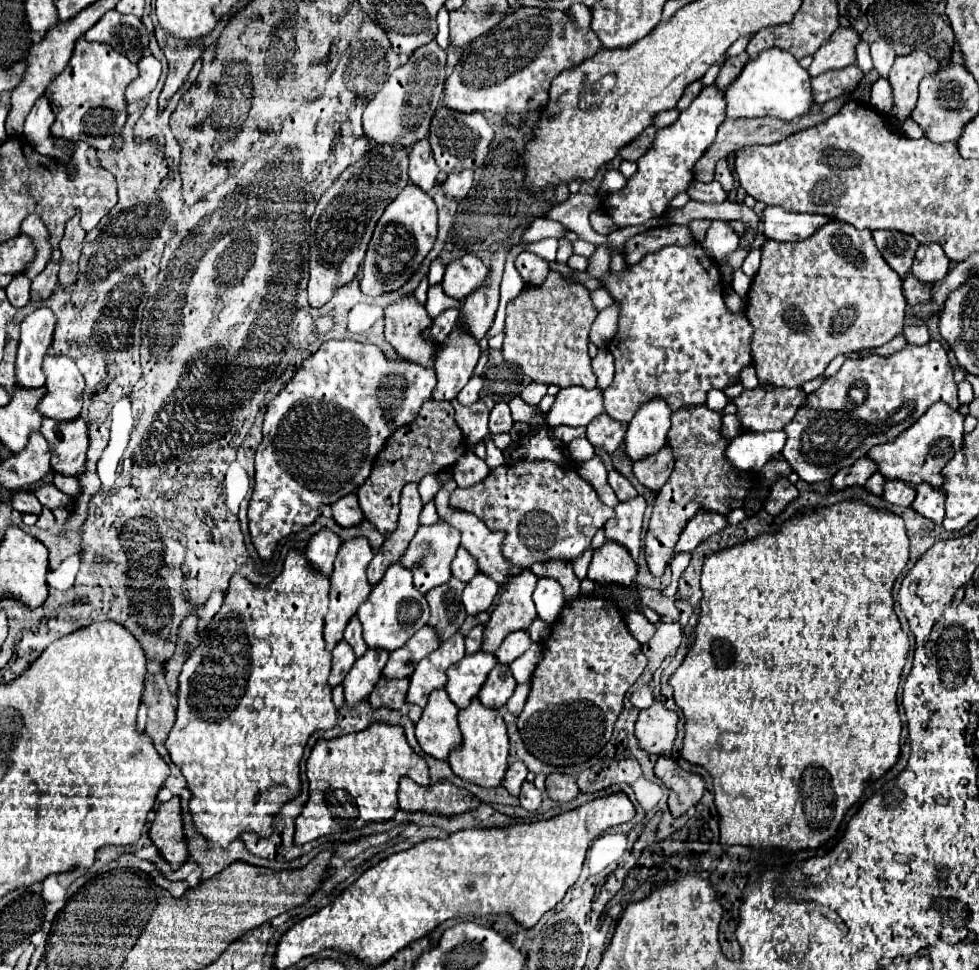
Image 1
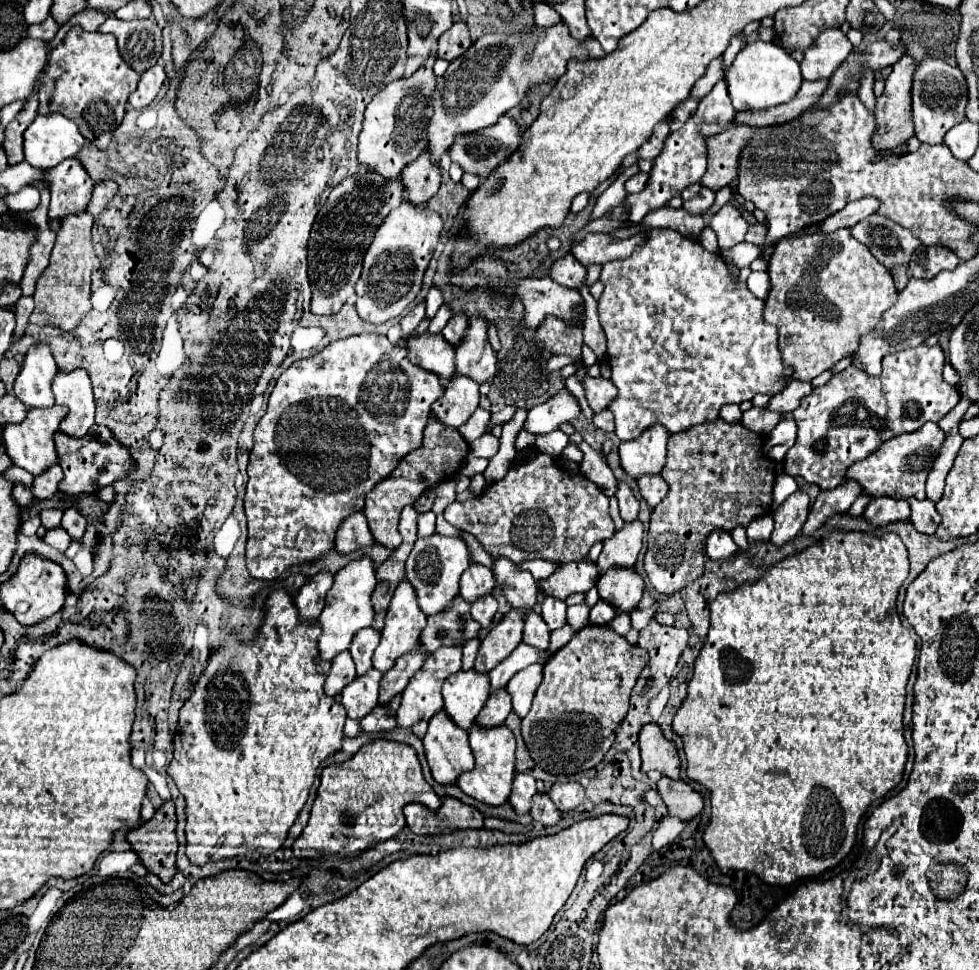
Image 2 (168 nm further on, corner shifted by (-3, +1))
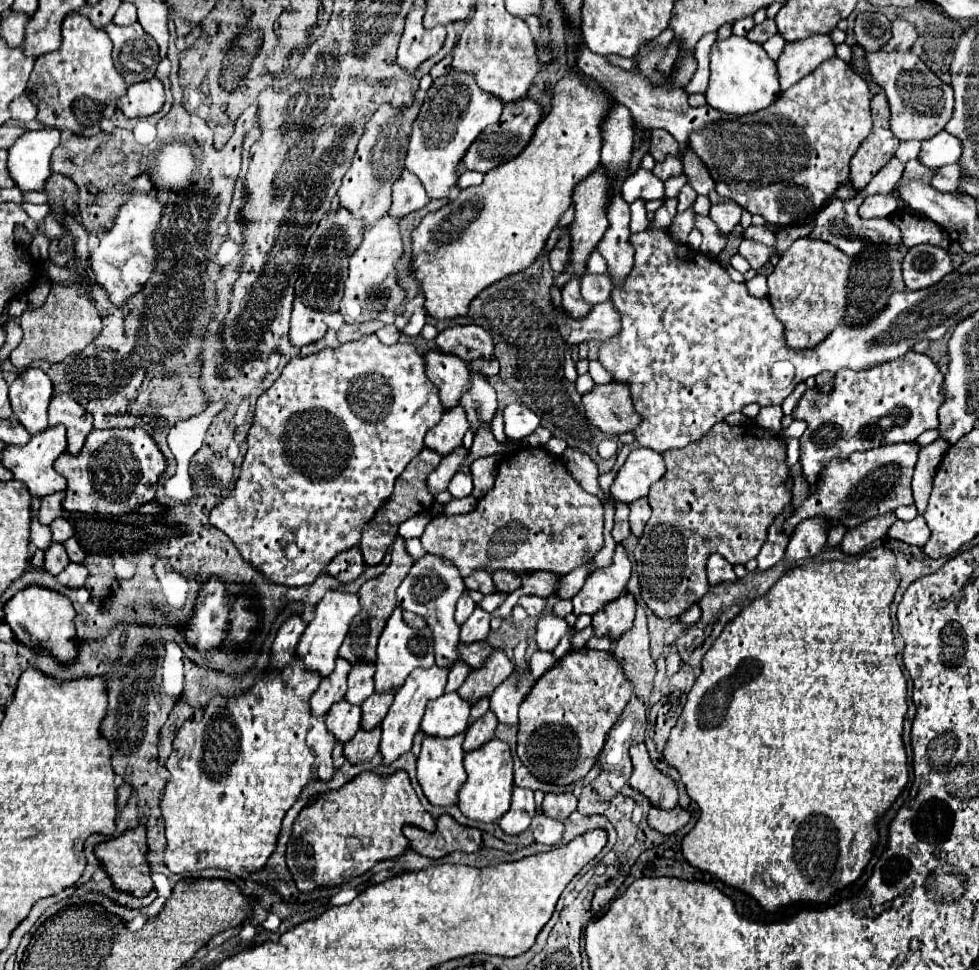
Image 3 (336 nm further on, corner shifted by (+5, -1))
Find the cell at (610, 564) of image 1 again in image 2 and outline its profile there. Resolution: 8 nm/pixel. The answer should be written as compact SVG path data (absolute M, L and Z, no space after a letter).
M609 569L605 575L601 575L597 579L597 593L603 601L607 601L609 605L613 605L617 609L617 613L631 613L631 609L637 607L637 603L641 601L643 595L643 577L635 571L635 569Z

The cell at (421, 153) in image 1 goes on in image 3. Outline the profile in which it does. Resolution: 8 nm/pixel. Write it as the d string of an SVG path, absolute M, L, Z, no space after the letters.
M403 169L401 177L393 183L393 203L389 209L389 215L401 219L417 209L423 209L429 203L429 197L423 189L423 185L419 185L419 179Z

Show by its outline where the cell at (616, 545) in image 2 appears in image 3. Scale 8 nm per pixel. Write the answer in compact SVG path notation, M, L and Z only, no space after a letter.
M617 543L611 565L589 573L589 577L585 579L585 585L571 599L573 607L575 607L573 613L575 615L581 615L581 613L593 615L595 611L603 609L605 603L609 603L615 597L625 593L629 575L631 575L631 561L629 561L627 549L623 547L623 543Z

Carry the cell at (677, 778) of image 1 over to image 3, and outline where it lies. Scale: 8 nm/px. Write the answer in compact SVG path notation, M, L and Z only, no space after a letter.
M651 805L651 809L649 809L649 825L653 829L661 831L663 835L671 835L671 833L679 831L689 819L691 819L689 811L681 809L679 805L673 809L661 809L657 805Z

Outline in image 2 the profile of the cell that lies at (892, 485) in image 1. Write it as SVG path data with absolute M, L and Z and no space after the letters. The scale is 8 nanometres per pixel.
M885 497L873 499L863 513L863 517L875 527L885 527L885 525L895 523L895 521L907 521L909 515L911 515L911 511L909 511L907 501L885 499Z

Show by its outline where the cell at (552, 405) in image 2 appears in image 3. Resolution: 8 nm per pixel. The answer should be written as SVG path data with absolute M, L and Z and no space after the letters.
M511 403L503 411L505 435L515 441L523 441L539 427L539 417L521 403Z

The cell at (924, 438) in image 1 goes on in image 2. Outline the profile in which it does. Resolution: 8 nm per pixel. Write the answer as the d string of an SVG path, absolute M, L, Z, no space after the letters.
M925 423L915 433L905 433L895 439L889 439L889 443L883 443L879 451L873 451L867 459L853 463L847 471L845 481L855 481L861 487L861 493L875 497L893 497L893 499L925 499L925 481L933 467L935 457L939 455L939 449L943 445L945 433L939 429L937 423Z

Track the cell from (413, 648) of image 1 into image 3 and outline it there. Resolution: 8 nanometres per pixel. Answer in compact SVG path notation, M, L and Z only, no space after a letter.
M375 691L371 697L367 697L367 699L361 703L361 711L363 711L361 727L373 729L373 727L381 725L383 717L385 717L387 711L389 711L389 705L393 703L393 697L395 697L395 691L389 691L389 693L377 693L377 691Z

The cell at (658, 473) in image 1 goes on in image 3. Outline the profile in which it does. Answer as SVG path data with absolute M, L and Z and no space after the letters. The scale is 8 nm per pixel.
M641 497L641 499L635 499L631 505L631 515L629 515L629 521L631 521L631 531L641 537L643 533L643 527L647 525L649 517L651 517L651 505L647 501L647 497Z

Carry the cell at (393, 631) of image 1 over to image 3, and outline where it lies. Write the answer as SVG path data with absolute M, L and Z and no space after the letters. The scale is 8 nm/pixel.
M397 607L379 637L377 645L377 659L375 659L375 691L391 691L403 685L407 675L417 667L431 667L435 663L433 657L433 641L429 631L417 631L403 621L403 609Z

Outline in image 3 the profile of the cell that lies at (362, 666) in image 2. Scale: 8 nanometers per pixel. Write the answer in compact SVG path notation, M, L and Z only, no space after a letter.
M355 663L347 677L349 689L347 689L345 699L355 705L361 705L361 701L365 701L375 691L373 689L373 673L375 673L375 665Z

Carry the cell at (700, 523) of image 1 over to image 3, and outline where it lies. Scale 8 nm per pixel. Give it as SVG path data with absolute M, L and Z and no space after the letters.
M713 553L707 561L707 579L709 585L717 585L721 581L735 581L737 575L727 559L723 559L719 553Z

